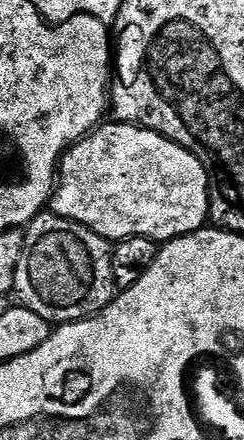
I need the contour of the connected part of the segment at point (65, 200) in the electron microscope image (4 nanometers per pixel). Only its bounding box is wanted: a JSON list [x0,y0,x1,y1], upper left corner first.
[51,124,211,243]

